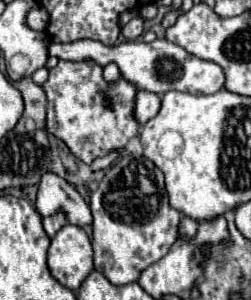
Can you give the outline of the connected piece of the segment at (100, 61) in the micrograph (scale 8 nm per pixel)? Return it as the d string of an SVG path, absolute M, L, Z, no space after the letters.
M81 39L73 43L49 43L47 47L49 57L57 57L63 61L93 61L101 67L107 63L115 63L121 69L121 75L133 83L137 89L145 89L157 95L163 95L171 89L175 91L185 91L185 93L217 93L223 89L225 83L225 73L217 63L197 59L195 55L189 55L183 47L177 43L171 43L167 39L155 39L153 43L145 41L125 41L121 45L103 45L93 39Z

